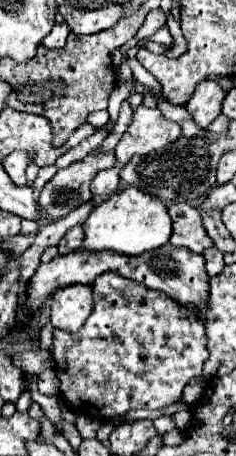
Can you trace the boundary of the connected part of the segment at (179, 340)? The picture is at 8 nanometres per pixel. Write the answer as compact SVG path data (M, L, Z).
M113 272L97 276L91 284L91 290L95 304L81 330L75 334L65 330L53 332L53 362L55 374L61 382L59 394L63 402L77 414L89 414L99 420L115 420L123 418L129 410L135 408L157 410L181 400L185 384L201 374L203 364L209 358L207 334L199 314L171 298L143 300L149 288Z

